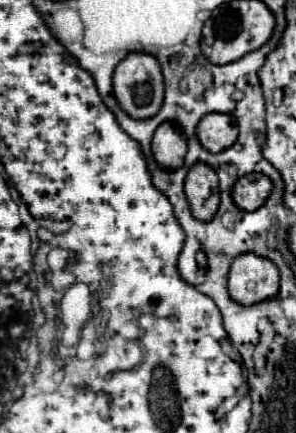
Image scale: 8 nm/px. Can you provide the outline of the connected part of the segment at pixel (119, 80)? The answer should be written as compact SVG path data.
M129 54L115 68L113 94L119 106L123 108L123 112L129 114L133 120L153 118L163 104L163 74L161 74L159 62L149 54Z

